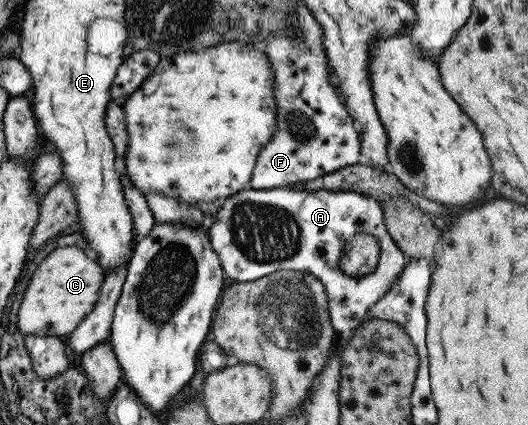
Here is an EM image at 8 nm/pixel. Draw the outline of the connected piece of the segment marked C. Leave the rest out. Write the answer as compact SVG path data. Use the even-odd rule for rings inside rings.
M73 245L52 250L51 254L47 254L45 260L41 260L41 264L35 268L29 286L23 294L16 316L18 332L22 337L68 336L77 327L79 321L91 312L103 280L103 270L95 264L87 251Z

